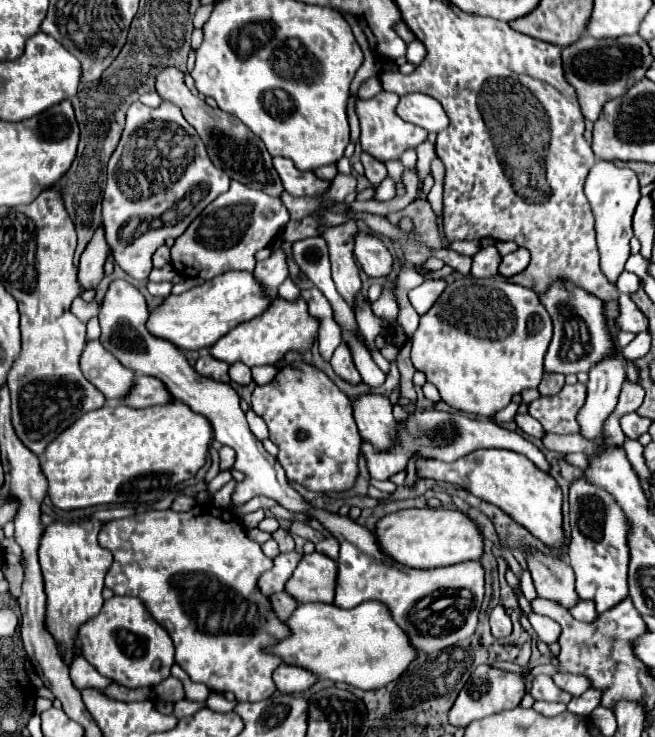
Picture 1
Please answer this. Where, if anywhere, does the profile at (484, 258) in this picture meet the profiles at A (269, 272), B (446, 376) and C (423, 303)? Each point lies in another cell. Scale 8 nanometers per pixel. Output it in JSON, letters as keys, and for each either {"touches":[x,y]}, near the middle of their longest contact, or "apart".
{"A":"apart","B":{"touches":[483,277]},"C":"apart"}

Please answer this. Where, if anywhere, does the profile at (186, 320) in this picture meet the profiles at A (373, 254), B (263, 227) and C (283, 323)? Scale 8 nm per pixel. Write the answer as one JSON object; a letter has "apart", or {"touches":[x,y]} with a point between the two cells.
{"A":"apart","B":{"touches":[228,271]},"C":{"touches":[240,323]}}

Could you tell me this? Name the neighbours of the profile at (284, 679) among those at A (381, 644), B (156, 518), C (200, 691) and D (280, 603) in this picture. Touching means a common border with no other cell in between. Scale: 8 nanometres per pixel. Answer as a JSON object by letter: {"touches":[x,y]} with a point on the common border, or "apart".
{"A":{"touches":[302,668]},"B":{"touches":[272,677]},"C":"apart","D":"apart"}

